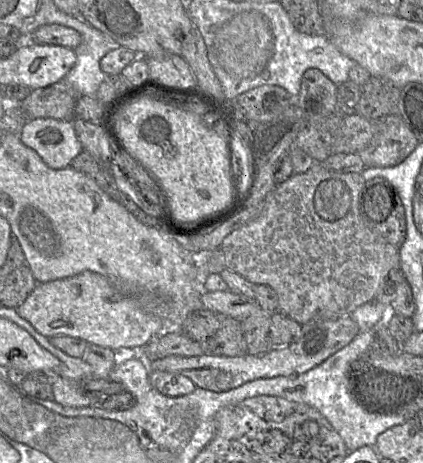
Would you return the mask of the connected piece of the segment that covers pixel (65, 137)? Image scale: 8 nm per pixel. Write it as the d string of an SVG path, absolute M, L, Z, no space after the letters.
M28 119L19 136L24 145L33 149L54 170L67 168L83 150L71 121Z

